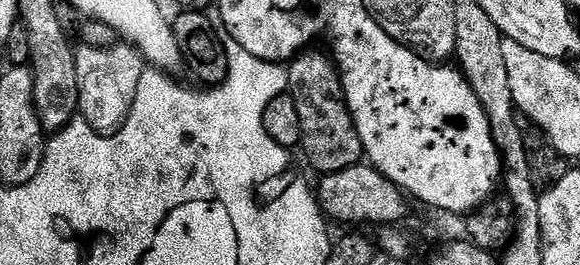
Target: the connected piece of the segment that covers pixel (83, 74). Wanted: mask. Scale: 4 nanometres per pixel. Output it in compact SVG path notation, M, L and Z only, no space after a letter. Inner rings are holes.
M119 44L112 48L79 45L74 51L74 59L78 77L78 110L81 118L97 134L109 136L121 130L132 112L132 104L140 88L140 76L144 69L141 52L129 44Z

